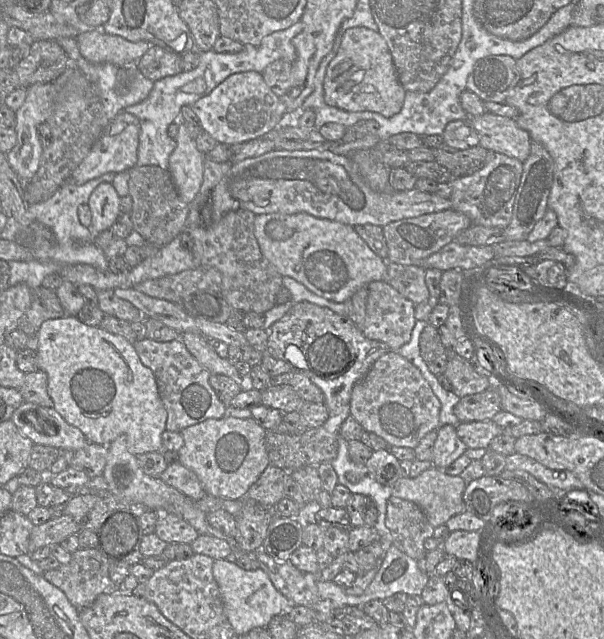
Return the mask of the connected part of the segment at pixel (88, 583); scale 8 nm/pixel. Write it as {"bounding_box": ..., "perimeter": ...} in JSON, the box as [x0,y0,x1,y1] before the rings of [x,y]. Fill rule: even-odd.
{"bounding_box":[43,548,121,610],"perimeter":[[[99,548],[78,549],[71,555],[67,564],[57,569],[43,572],[44,578],[64,592],[70,603],[78,610],[91,606],[101,594],[114,594],[121,591],[109,576],[109,562]]]}

